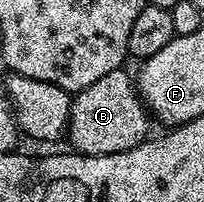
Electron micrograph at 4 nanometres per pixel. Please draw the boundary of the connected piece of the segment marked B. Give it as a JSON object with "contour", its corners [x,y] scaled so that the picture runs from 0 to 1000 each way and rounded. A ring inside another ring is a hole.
{"contour":[[[593,342],[520,361],[422,441],[368,455],[338,550],[324,688],[353,703],[348,743],[402,767],[534,767],[657,738],[730,683],[755,614],[750,574],[667,441],[652,376]]]}

